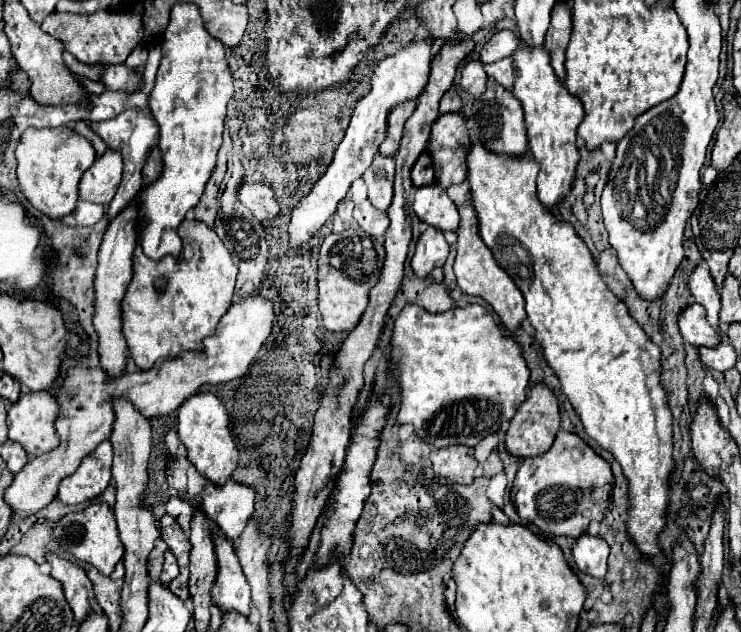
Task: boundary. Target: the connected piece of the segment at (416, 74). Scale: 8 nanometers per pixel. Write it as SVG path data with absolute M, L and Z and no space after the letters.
M423 37L417 41L411 41L405 49L401 49L397 55L387 57L377 65L371 77L371 91L357 101L351 123L347 127L347 133L343 141L339 143L335 157L327 171L321 175L321 179L313 185L313 189L303 197L299 203L307 203L307 221L305 221L305 207L293 207L291 209L291 221L289 221L289 245L293 249L299 249L305 245L315 233L313 229L321 229L325 221L337 211L337 205L341 199L345 199L349 187L353 185L355 179L359 179L371 165L385 133L387 133L387 113L393 105L403 103L407 99L417 99L419 93L425 89L427 79L429 79L429 65L431 65L431 53L433 43L431 39Z

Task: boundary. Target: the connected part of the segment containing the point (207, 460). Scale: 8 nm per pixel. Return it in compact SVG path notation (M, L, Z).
M195 393L179 407L179 439L189 451L189 461L195 469L207 477L215 485L225 485L225 481L233 475L239 465L239 453L235 449L231 431L229 431L229 417L223 403L213 393Z

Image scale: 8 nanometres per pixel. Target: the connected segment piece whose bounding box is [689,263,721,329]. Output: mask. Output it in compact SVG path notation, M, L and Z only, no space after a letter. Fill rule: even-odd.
M699 263L697 269L691 273L689 279L689 291L695 297L695 301L699 305L705 307L707 311L707 321L719 329L719 309L721 309L721 301L719 301L719 291L713 283L713 277L709 273L709 269L705 269L705 263Z

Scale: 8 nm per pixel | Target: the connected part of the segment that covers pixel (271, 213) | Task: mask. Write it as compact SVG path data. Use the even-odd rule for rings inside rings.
M245 183L239 191L239 197L259 221L273 219L281 213L281 207L275 199L273 189L265 183Z

